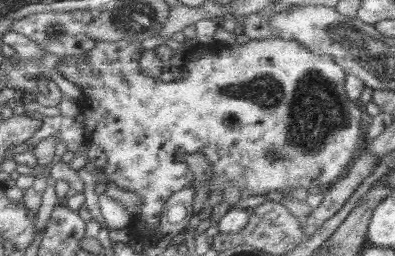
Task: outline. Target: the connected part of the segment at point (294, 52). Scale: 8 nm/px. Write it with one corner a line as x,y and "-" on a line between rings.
130,36
128,39
118,40
118,42
100,41
92,51
80,57
66,56
57,66
58,72
83,90
83,97
78,105
80,112
84,115
83,126
85,127
86,138
91,143
96,143
105,152
107,162
102,170
108,174
109,182
116,183
120,188
126,190
125,192
140,196
141,204
138,215
127,226
134,240
143,240
156,234
156,226
158,226
158,220
160,220
162,206
164,206
170,194
182,190
182,188
193,188
194,176
184,162
174,158
176,152
184,152
184,154
199,152
205,156
206,162
210,164
210,170
212,170
208,183
208,194
213,192
212,190
222,191
226,186
234,186
234,188
240,190
241,197
248,197
266,195
270,190
281,192
285,188
307,189
318,186
324,190
332,182
336,182
343,176
354,154
364,145
360,137
360,132
362,132
360,130
360,116
363,114
363,107
358,101
348,99
348,96
344,93
344,78
346,75
344,69
338,66
329,56
309,52
294,39
283,39
282,37
251,38
246,43
233,43
232,46
215,42
212,45
197,44
180,57
186,65
188,75
178,82
173,80
163,82
158,78
144,76
144,72
139,68
139,61
144,49
145,45
140,36

